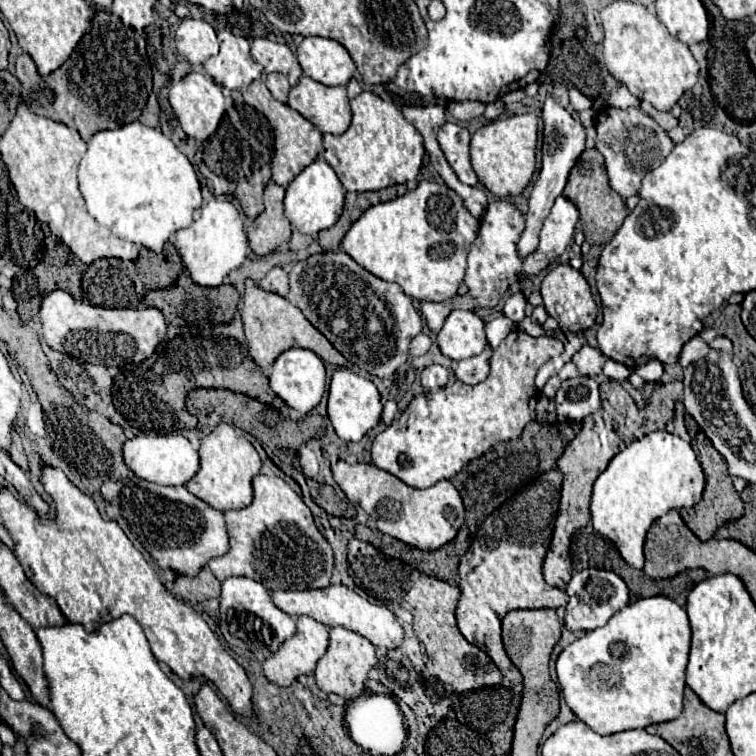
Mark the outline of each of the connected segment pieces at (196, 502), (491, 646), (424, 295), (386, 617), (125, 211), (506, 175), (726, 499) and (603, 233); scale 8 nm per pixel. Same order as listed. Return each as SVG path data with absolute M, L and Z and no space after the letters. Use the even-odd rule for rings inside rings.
M107 479L101 485L101 495L121 509L129 529L161 569L173 569L181 575L195 577L209 559L225 555L229 549L223 513L203 503L185 487L165 487L143 479Z
M559 469L543 473L521 489L505 507L495 509L481 525L469 551L459 565L461 599L457 605L457 625L463 637L485 651L499 671L511 681L521 683L519 669L507 657L501 643L501 619L513 609L557 609L567 605L567 593L545 583L541 575L543 559L551 543L553 525L559 509L563 475Z
M421 181L421 183L417 185L417 189L405 193L405 195L393 199L393 201L385 201L385 203L381 203L381 205L369 207L369 209L351 225L349 233L347 233L347 235L343 237L343 241L341 241L341 249L343 249L345 253L349 253L363 269L367 269L369 273L373 273L375 277L381 277L383 281L397 283L397 285L399 285L409 297L413 297L413 299L419 299L419 301L445 301L445 299L451 299L451 297L457 293L457 287L463 283L465 269L467 269L467 251L469 251L471 243L473 243L475 237L477 237L477 227L479 227L479 221L465 209L463 201L457 197L455 191L451 191L451 189L445 187L445 185L437 185L435 181Z
M329 585L323 589L305 589L305 591L273 591L271 599L281 611L285 611L291 617L309 615L315 621L329 625L329 627L341 625L345 629L351 629L351 631L363 635L375 647L395 649L403 641L403 629L397 623L395 615L387 607L369 603L367 599L363 599L361 595L357 595L353 589L349 589L345 585Z
M139 121L117 129L97 131L87 141L87 153L79 165L79 189L87 203L89 215L107 229L111 229L117 237L143 245L155 253L161 253L171 233L193 223L193 211L201 205L201 185L195 169L189 159L175 147L169 133L173 135L171 130L166 134L161 133L161 129L145 127Z
M533 113L513 115L497 119L475 131L471 137L471 165L485 185L497 197L519 195L535 173L535 149L537 149L537 117Z
M685 415L685 427L691 435L691 447L693 451L697 453L697 459L705 471L705 491L703 491L703 499L691 507L691 509L681 509L681 517L685 521L685 525L701 539L701 541L709 541L715 531L727 523L727 521L733 521L733 519L739 519L743 515L743 501L741 497L737 495L737 491L733 489L733 483L731 483L731 477L727 473L727 463L725 459L715 451L715 447L711 445L711 441L705 437L705 433L701 431L701 427L695 423L695 419L691 415Z
M585 149L581 153L581 159L577 163L577 167L571 171L569 175L569 181L565 185L565 191L563 191L565 197L569 197L577 209L579 209L579 219L581 219L581 225L583 227L583 233L585 233L585 241L589 245L603 245L607 243L609 239L605 237L611 237L623 223L623 219L627 217L627 209L625 209L625 203L623 199L609 187L607 183L607 173L605 173L605 165L603 165L603 155L597 151L597 149ZM585 161L591 161L591 173L587 175L583 169L581 163Z

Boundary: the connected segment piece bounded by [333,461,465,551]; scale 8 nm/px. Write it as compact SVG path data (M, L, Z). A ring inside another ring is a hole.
M337 461L333 465L333 479L349 501L359 501L365 513L375 519L381 533L387 533L423 551L435 551L449 543L457 535L465 519L463 501L451 481L439 481L429 489L413 489L399 481L395 475L377 469L375 465L349 465L345 461Z

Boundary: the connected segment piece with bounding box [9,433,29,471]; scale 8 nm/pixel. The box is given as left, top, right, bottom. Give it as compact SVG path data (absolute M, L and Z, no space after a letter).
M13 433L13 445L11 445L11 451L9 451L9 455L11 455L11 459L23 469L23 471L27 471L29 469L29 463L27 463L27 455L25 455L25 451L23 451L23 443L21 443L21 437L19 435L15 435Z

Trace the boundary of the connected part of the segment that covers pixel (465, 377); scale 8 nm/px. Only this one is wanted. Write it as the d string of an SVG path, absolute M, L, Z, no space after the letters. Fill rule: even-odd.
M487 344L481 355L459 361L457 369L455 369L457 379L467 385L481 383L489 374L489 357L492 357L493 353L494 349Z

